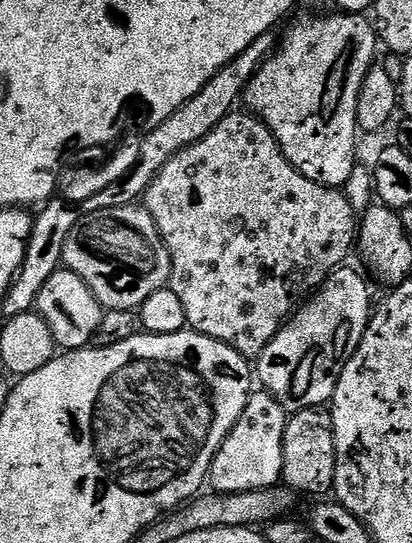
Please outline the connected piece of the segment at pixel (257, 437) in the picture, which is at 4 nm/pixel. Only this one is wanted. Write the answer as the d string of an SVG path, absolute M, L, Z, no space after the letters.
M256 390L246 402L246 410L238 418L238 422L230 430L230 434L222 442L218 454L208 471L207 483L213 493L238 494L246 491L260 491L263 488L275 488L282 480L282 446L288 425L289 413L276 401L269 392Z

